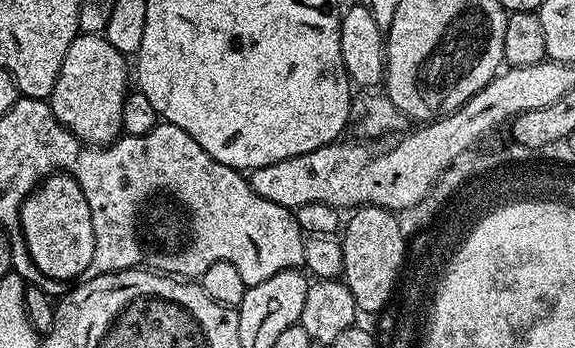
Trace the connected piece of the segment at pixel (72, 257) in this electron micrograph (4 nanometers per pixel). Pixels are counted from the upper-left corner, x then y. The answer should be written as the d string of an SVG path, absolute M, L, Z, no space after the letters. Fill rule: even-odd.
M53 173L35 187L20 206L20 228L34 265L50 281L76 281L87 272L94 257L94 221L76 176Z

